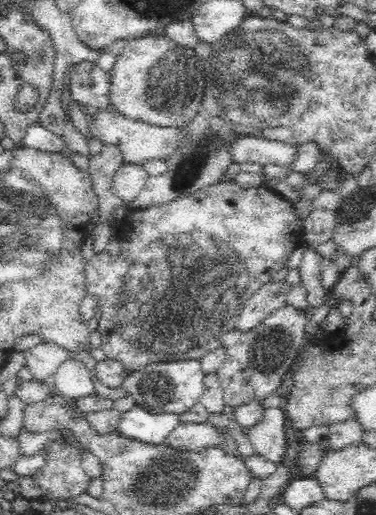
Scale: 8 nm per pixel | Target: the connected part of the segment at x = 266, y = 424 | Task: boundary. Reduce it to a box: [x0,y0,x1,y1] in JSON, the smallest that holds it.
[246,407,289,466]

